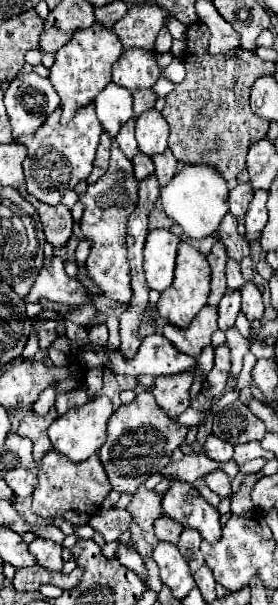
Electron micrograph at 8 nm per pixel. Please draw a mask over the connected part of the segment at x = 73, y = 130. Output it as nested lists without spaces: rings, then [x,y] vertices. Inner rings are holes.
[[[87,105],[77,111],[77,115],[69,121],[69,125],[59,123],[59,111],[55,111],[45,123],[39,133],[31,137],[21,137],[19,143],[27,147],[29,155],[23,161],[23,171],[25,171],[25,183],[29,195],[35,199],[47,203],[47,205],[57,205],[67,189],[75,189],[77,183],[85,181],[85,177],[93,169],[93,159],[97,151],[101,135],[101,125],[95,115],[95,105]]]

